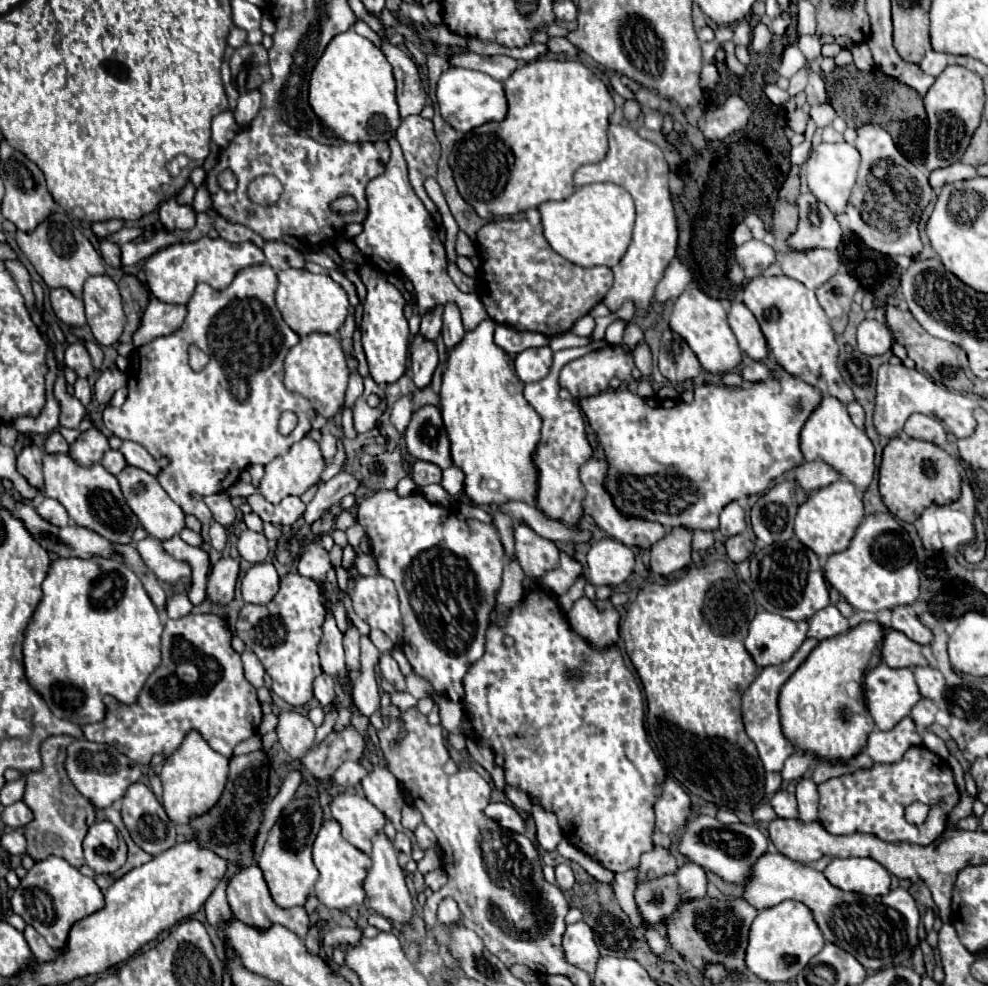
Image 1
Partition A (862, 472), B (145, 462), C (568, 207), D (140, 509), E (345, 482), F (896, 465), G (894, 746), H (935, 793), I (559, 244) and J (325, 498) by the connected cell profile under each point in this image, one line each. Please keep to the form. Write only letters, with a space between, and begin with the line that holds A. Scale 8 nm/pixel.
A
B
C I
D
E J
F
G
H

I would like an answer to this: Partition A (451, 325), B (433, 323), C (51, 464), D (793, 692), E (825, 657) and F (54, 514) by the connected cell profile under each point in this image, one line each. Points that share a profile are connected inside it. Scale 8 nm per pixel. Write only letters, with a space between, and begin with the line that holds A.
A
B
C
D E
F

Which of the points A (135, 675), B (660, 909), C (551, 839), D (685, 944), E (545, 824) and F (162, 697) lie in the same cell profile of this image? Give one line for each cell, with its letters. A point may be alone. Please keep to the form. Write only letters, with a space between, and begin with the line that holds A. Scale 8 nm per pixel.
A
B
C E
D
F

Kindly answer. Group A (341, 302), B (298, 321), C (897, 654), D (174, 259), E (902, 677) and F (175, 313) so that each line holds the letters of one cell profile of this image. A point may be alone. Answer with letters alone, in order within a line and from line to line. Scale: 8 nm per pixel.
A B
C
D
E
F

